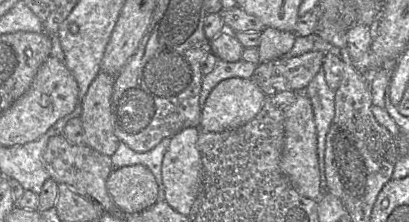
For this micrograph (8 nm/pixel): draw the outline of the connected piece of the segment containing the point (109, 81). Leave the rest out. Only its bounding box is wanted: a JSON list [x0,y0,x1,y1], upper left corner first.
[80,71,119,157]

